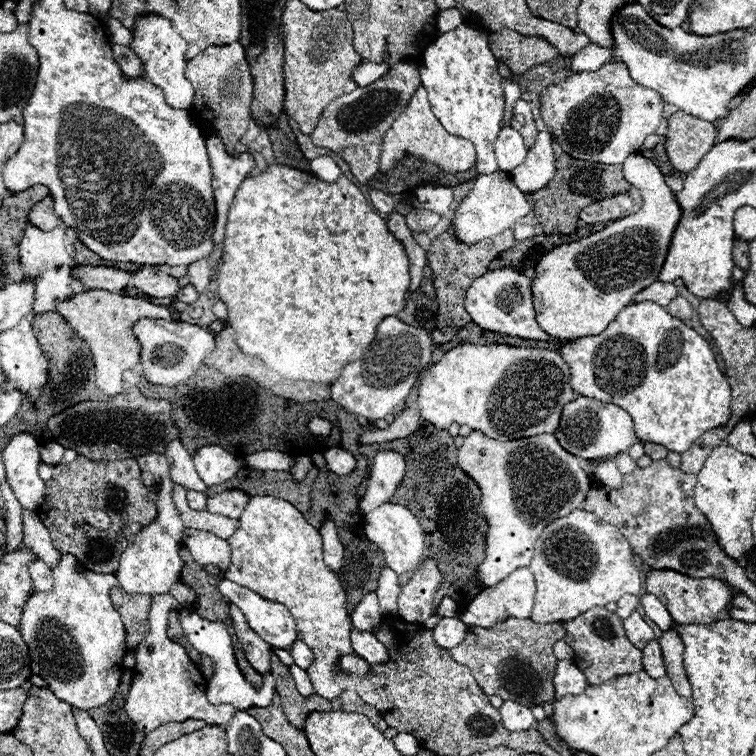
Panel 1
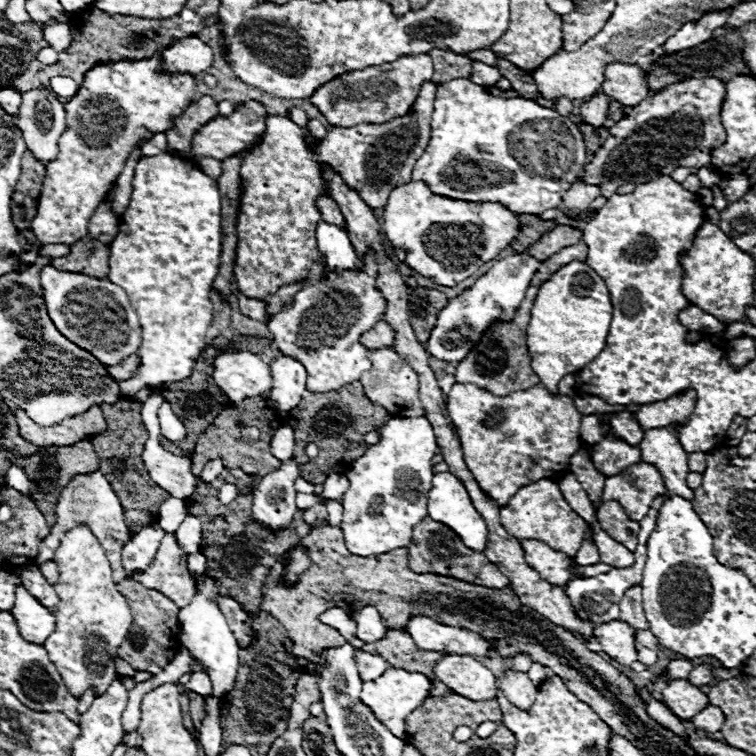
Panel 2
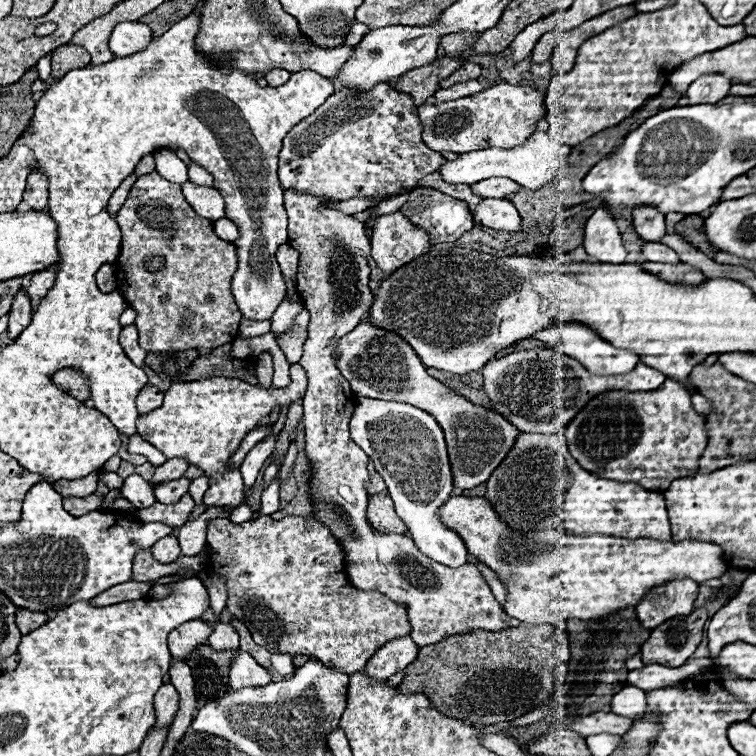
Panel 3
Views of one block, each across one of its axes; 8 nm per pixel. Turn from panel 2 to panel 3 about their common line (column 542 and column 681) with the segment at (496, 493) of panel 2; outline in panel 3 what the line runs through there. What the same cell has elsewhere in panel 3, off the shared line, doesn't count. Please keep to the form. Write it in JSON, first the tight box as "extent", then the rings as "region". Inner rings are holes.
{"extent":[564,380,706,492],"region":[[[666,380],[664,386],[650,394],[632,394],[628,390],[608,390],[606,394],[598,394],[572,418],[564,434],[570,454],[584,470],[616,482],[636,482],[656,492],[668,490],[678,478],[696,474],[696,462],[706,444],[704,416],[694,412],[688,390],[674,380]]]}

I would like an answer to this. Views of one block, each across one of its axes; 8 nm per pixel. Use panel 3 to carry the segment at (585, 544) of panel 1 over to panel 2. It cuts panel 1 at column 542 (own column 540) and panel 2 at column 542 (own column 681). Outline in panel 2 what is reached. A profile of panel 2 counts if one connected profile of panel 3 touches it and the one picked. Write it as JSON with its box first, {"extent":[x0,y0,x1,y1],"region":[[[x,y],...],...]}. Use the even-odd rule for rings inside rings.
{"extent":[520,540,580,588],"region":[[[520,540],[520,542],[522,550],[526,550],[524,554],[526,564],[534,566],[534,570],[538,570],[538,574],[542,574],[546,582],[554,582],[554,586],[566,588],[570,578],[580,578],[580,574],[574,574],[570,570],[572,558],[568,554],[556,552],[540,540]]]}

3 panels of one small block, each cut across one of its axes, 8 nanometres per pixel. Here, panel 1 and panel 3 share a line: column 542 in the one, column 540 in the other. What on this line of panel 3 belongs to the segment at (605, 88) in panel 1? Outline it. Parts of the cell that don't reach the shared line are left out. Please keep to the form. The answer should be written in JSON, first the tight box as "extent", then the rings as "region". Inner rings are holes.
{"extent":[418,82,546,152],"region":[[[508,82],[490,86],[478,94],[450,102],[422,104],[418,108],[424,124],[422,140],[436,152],[472,152],[484,148],[512,148],[524,144],[546,116],[544,96],[532,86],[514,86]]]}

